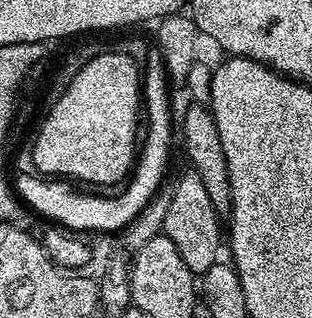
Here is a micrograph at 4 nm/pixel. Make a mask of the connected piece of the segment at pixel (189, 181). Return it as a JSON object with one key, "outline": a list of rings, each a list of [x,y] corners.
{"outline":[[[193,171],[179,179],[170,189],[170,202],[168,203],[168,215],[164,215],[164,227],[162,233],[172,243],[176,243],[176,251],[180,251],[180,259],[188,263],[188,271],[196,275],[203,275],[210,267],[220,261],[218,252],[224,249],[224,225],[220,222],[220,215],[208,196],[207,189],[200,175]]]}

